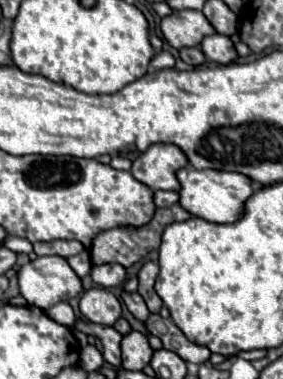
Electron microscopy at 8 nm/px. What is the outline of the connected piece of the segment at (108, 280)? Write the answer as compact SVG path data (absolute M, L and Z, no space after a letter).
M99 265L91 269L91 277L97 285L109 289L109 287L121 285L127 279L127 271L121 265Z

